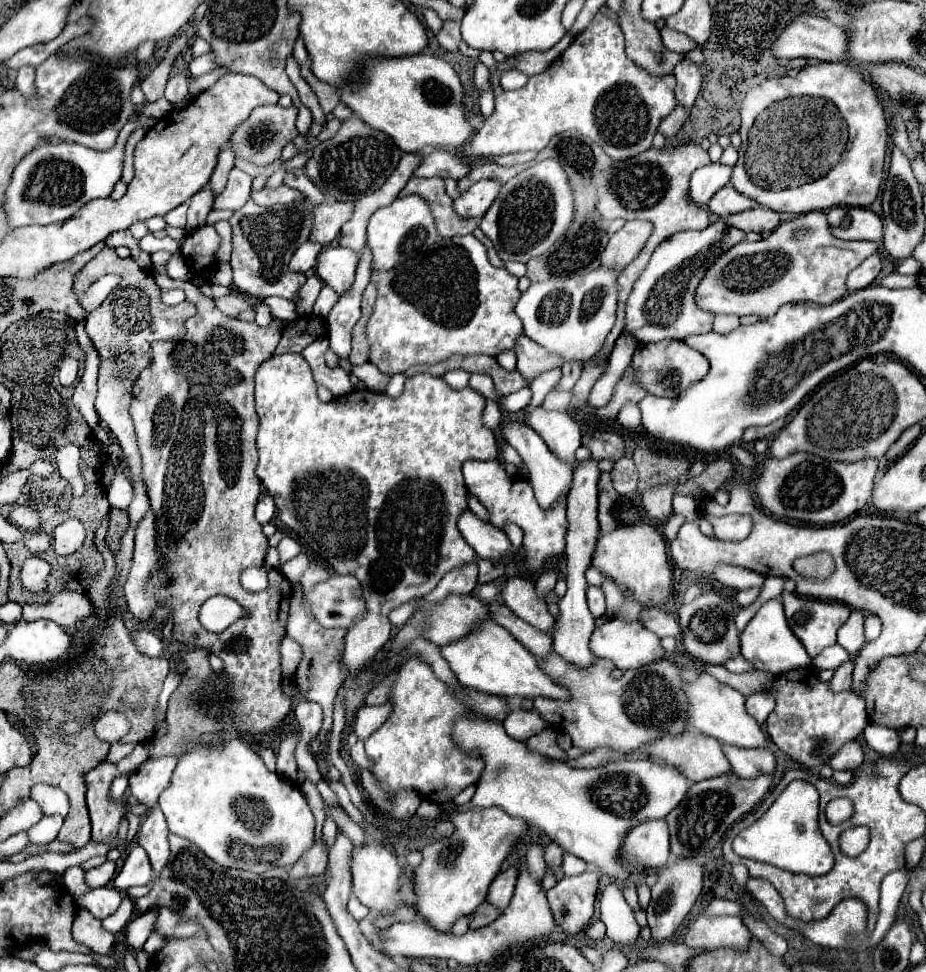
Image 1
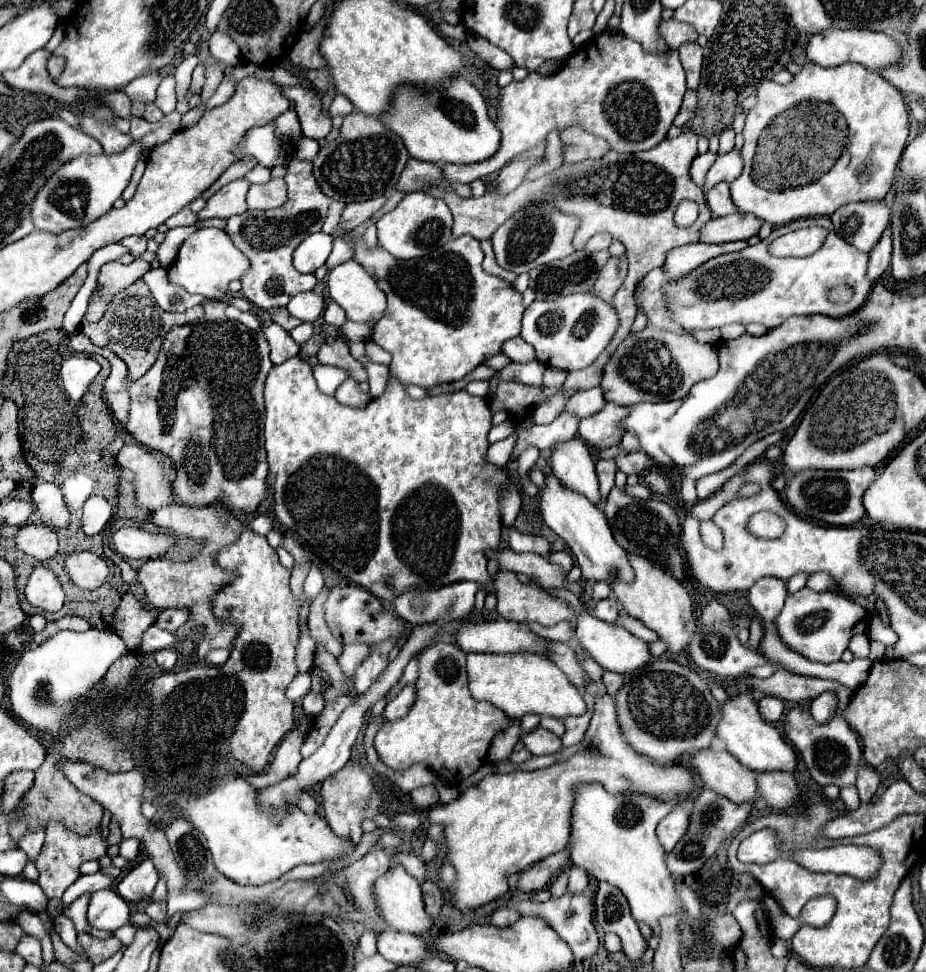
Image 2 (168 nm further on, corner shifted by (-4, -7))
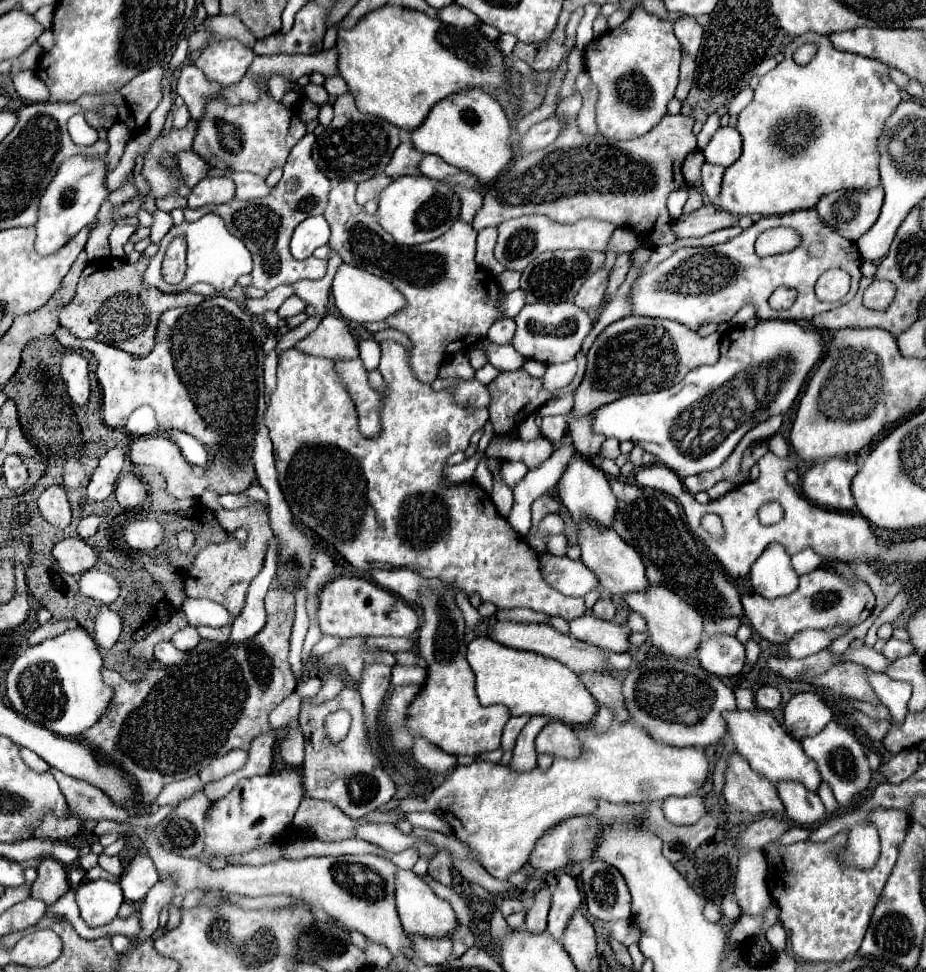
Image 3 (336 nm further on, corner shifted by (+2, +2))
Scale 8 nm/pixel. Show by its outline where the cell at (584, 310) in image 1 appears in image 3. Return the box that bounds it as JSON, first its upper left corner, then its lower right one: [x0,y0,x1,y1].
[512,302,594,364]

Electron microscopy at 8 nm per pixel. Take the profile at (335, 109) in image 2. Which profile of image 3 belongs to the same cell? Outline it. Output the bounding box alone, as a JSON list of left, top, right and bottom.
[324,76,348,96]

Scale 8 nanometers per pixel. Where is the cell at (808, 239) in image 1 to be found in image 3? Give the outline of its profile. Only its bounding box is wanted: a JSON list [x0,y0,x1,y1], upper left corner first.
[632,210,862,330]

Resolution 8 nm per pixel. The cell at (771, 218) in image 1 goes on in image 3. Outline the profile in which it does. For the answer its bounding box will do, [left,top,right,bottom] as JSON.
[674,204,738,238]

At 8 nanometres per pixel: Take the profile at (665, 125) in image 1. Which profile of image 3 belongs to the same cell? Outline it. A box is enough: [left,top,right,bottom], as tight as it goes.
[676,54,696,102]

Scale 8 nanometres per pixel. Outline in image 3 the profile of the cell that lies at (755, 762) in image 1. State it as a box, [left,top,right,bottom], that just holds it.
[774,782,826,826]

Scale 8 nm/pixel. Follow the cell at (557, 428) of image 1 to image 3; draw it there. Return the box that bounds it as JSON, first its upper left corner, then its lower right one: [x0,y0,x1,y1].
[556,454,616,528]

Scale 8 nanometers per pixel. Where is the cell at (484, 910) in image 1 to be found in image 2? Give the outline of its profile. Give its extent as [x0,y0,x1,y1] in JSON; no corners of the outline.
[490,907,522,927]

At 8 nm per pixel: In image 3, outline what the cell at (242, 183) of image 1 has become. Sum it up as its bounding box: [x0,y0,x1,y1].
[188,178,236,208]

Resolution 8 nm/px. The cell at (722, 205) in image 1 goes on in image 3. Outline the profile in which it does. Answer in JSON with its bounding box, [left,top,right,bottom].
[702,162,724,204]

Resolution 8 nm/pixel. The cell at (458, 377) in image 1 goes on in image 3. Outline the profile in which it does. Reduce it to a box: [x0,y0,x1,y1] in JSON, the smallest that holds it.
[474,364,500,384]

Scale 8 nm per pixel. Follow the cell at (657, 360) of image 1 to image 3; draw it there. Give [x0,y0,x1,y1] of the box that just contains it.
[574,316,720,416]

